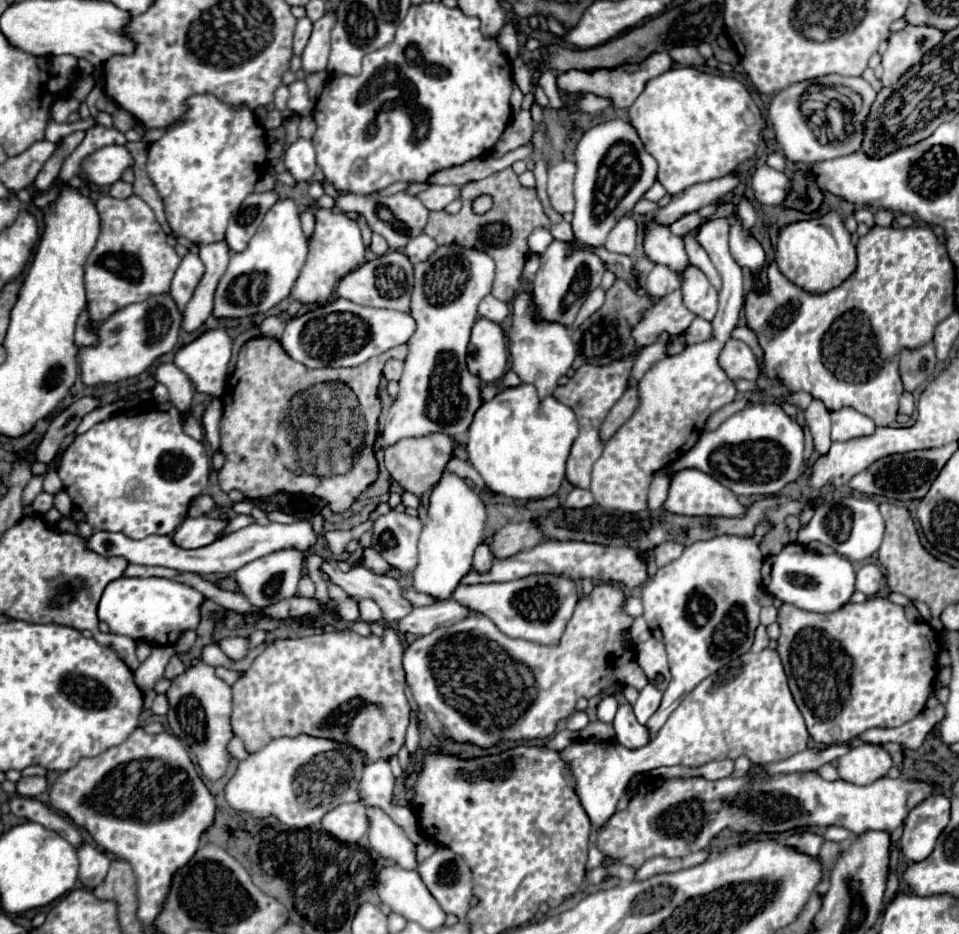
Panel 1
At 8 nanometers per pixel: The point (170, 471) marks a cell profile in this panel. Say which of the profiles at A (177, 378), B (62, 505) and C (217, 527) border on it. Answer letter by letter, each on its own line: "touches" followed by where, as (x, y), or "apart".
A: touches (176, 408)
B: touches (69, 498)
C: touches (178, 526)

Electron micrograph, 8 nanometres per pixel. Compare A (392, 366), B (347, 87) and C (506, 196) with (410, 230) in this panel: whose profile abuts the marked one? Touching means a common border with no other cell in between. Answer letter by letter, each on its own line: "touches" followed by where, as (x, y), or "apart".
A: apart
B: touches (362, 194)
C: touches (426, 222)

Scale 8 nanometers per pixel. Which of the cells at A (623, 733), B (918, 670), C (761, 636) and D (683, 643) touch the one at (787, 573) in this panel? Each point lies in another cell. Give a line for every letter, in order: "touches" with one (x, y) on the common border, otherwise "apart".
A: apart
B: touches (813, 611)
C: apart
D: touches (761, 576)

